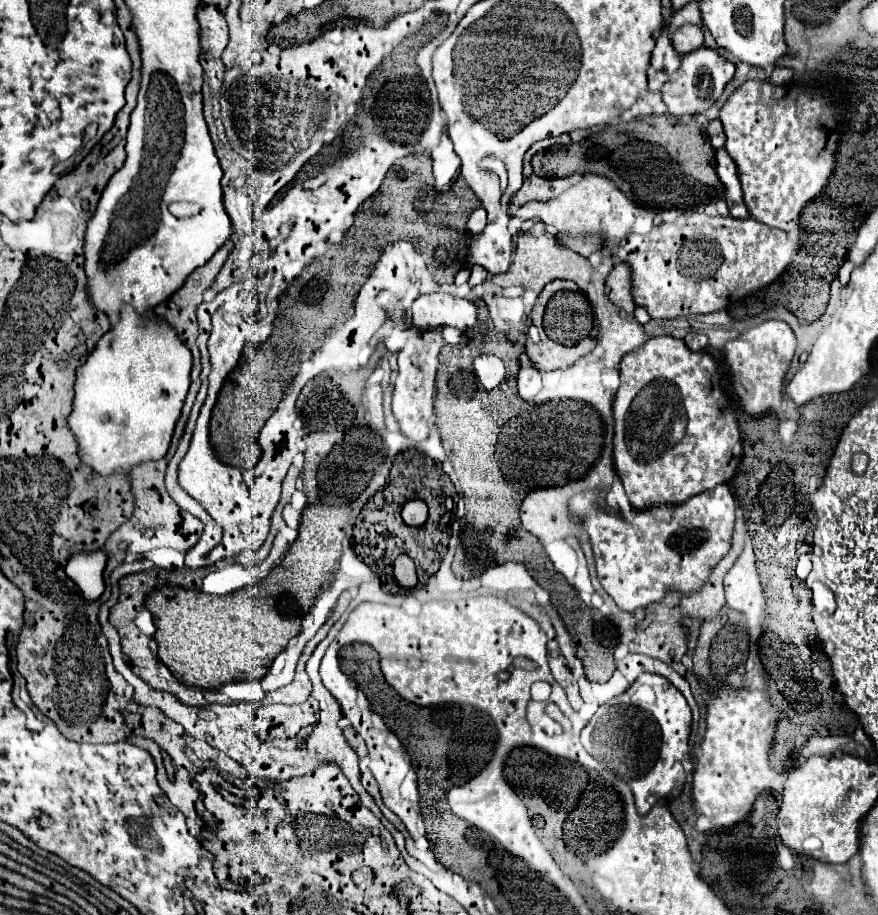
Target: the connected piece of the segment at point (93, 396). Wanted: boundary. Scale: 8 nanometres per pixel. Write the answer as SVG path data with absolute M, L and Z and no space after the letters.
M128 303L120 307L118 323L102 335L86 363L76 371L74 411L68 425L80 445L80 459L100 475L112 475L118 469L130 471L142 461L156 461L168 453L174 425L180 419L188 393L188 373L192 371L192 353L180 341L176 331L156 315L136 315Z

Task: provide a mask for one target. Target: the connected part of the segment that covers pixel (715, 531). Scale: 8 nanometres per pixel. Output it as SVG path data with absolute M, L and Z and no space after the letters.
M726 483L698 493L694 497L690 497L686 503L682 505L662 505L656 507L656 511L648 509L648 511L636 511L634 509L634 521L628 523L624 517L620 515L610 515L610 513L602 513L602 509L598 509L596 505L596 491L584 491L572 497L570 501L570 509L576 515L582 515L582 527L586 529L586 533L590 535L592 541L592 549L594 549L594 557L596 557L596 571L598 571L598 579L604 587L604 591L616 601L616 605L624 611L636 611L638 607L646 607L650 603L660 601L668 589L676 589L682 593L692 593L698 591L710 569L728 553L730 549L730 535L732 535L732 527L734 527L734 509L736 509L735 497Z

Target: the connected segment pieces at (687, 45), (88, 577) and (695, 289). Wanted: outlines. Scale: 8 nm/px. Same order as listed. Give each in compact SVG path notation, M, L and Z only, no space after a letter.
M684 25L684 27L676 29L676 33L672 35L672 45L680 55L686 55L686 53L702 47L702 43L704 43L704 35L698 25Z
M104 549L98 551L82 551L70 557L66 565L66 575L78 585L86 603L94 603L104 593L104 567L108 561L108 553Z
M714 203L690 208L667 207L668 223L648 233L630 233L618 245L618 261L630 267L632 296L636 307L644 307L652 319L676 319L696 313L712 313L726 309L730 301L742 299L746 293L770 285L792 261L796 243L784 231L770 229L754 219L732 219L716 215Z

